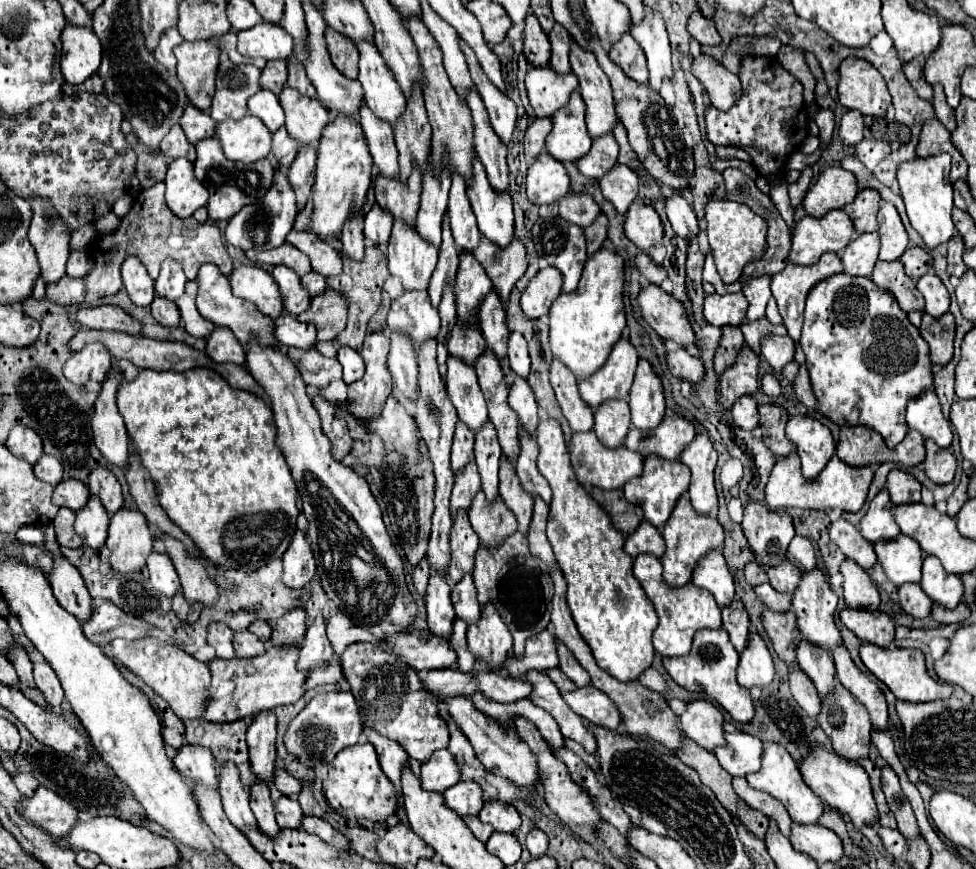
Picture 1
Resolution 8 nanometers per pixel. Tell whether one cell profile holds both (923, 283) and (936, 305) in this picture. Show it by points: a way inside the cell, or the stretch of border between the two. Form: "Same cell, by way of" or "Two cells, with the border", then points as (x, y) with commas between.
Same cell, by way of (931, 295)

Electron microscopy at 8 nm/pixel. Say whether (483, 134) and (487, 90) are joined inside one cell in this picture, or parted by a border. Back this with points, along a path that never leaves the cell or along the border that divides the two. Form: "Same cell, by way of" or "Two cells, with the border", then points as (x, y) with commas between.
Two cells, with the border (475, 89), (482, 97), (484, 106), (488, 111), (491, 127), (507, 147)

